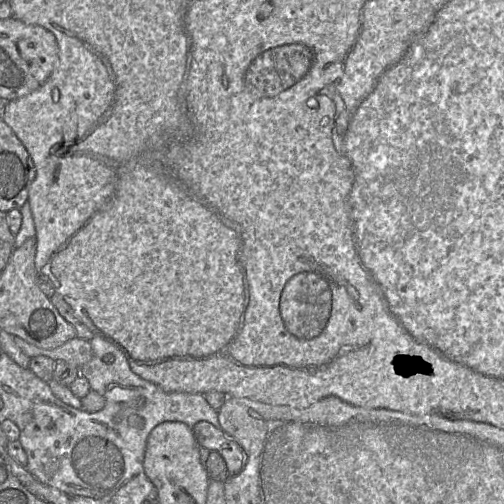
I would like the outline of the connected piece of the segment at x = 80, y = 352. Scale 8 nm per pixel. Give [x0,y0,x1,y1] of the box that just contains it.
[14,336,92,368]

